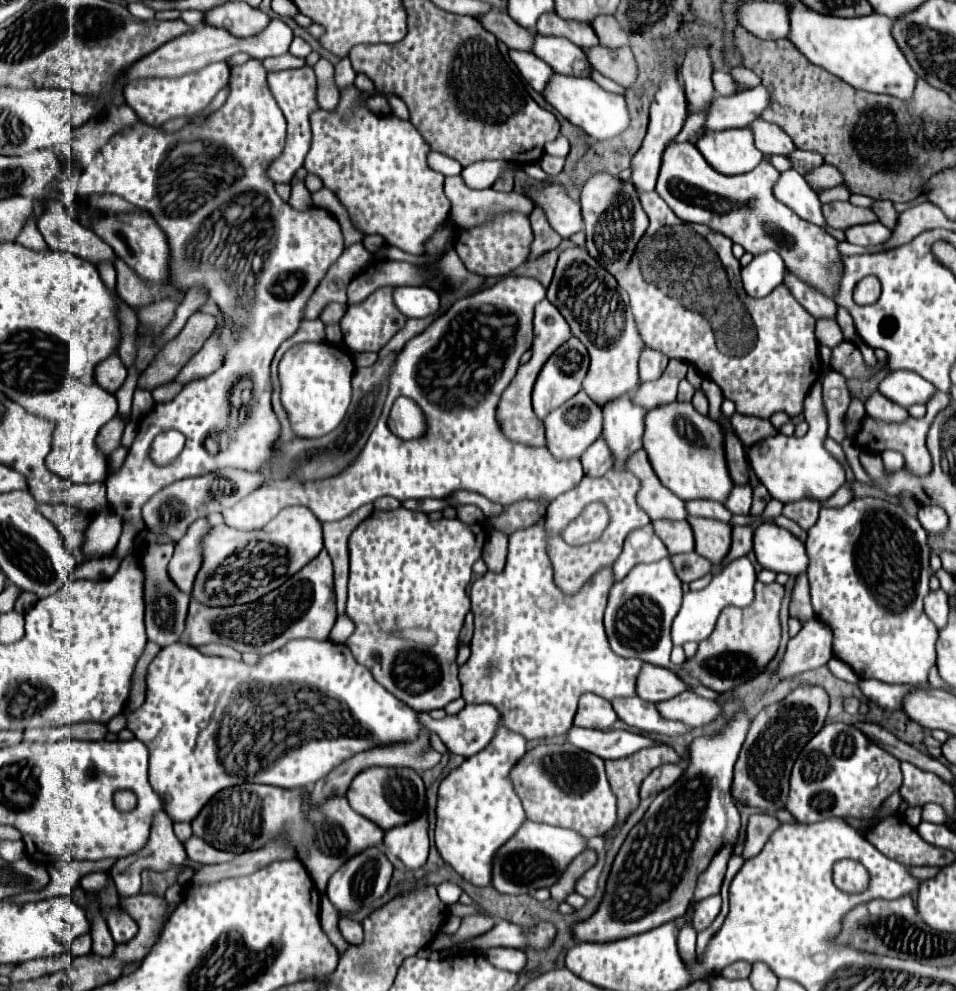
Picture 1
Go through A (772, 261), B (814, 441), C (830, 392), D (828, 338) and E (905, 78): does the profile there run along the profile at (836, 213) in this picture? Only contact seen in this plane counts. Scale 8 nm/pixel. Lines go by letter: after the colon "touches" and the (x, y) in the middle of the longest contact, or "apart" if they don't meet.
A: apart
B: apart
C: apart
D: apart
E: apart

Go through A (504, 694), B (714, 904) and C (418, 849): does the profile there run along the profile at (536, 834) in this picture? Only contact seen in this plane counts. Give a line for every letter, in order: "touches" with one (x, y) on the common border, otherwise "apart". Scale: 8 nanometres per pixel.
A: apart
B: apart
C: apart

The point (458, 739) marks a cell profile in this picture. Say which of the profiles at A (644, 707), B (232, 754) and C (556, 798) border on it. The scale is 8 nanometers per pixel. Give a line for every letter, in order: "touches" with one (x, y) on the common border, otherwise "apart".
A: apart
B: touches (420, 721)
C: apart

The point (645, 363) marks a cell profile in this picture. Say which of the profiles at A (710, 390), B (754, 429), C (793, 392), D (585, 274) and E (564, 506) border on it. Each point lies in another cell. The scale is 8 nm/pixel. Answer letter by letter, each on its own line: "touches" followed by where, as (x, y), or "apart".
A: apart
B: apart
C: touches (658, 351)
D: touches (638, 364)
E: apart

